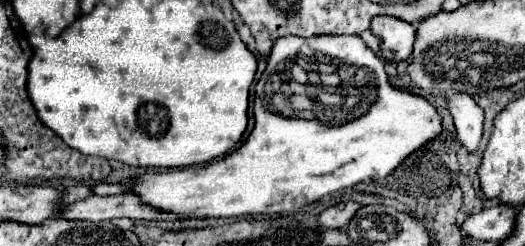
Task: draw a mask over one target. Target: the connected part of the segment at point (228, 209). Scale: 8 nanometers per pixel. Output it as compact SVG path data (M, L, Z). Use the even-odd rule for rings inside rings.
M284 36L276 40L268 68L256 86L254 102L256 124L238 150L206 166L140 176L134 180L134 192L150 206L184 218L294 212L326 194L352 188L364 180L386 178L404 158L442 134L442 118L436 108L422 96L394 88L388 82L384 62L360 36ZM296 60L306 60L306 68L318 68L318 72L334 72L338 76L336 88L342 88L340 94L352 94L352 100L360 104L360 116L352 122L330 126L318 120L284 118L270 112L264 98L272 88L266 88L264 80L272 80L276 72L290 72L290 64ZM364 78L372 80L372 88L368 80L360 80Z

